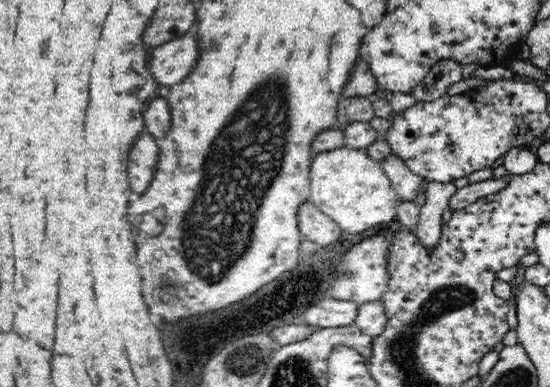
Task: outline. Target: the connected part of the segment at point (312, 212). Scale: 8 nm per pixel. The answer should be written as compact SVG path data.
M303 201L303 207L298 207L297 216L298 229L303 239L309 239L319 247L331 245L341 237L341 228L335 221L310 201Z

